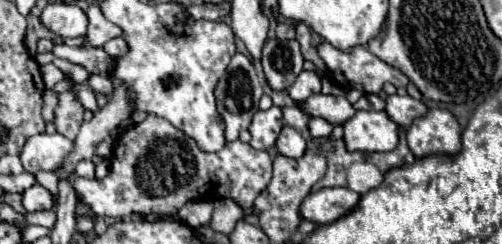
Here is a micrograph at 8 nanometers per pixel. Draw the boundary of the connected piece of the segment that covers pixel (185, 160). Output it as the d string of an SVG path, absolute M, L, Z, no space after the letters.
M148 115L140 125L132 125L118 135L112 149L112 157L110 157L110 171L104 179L82 179L72 175L72 185L76 193L82 197L82 201L90 205L96 217L128 217L128 215L146 217L150 213L176 213L188 201L194 201L194 199L208 199L208 201L232 199L242 207L244 215L250 215L254 199L258 197L260 191L266 189L266 185L270 183L270 177L272 177L272 159L268 151L258 151L250 143L244 143L238 139L238 141L226 143L216 153L208 153L208 151L202 151L194 139L174 129L166 119Z

